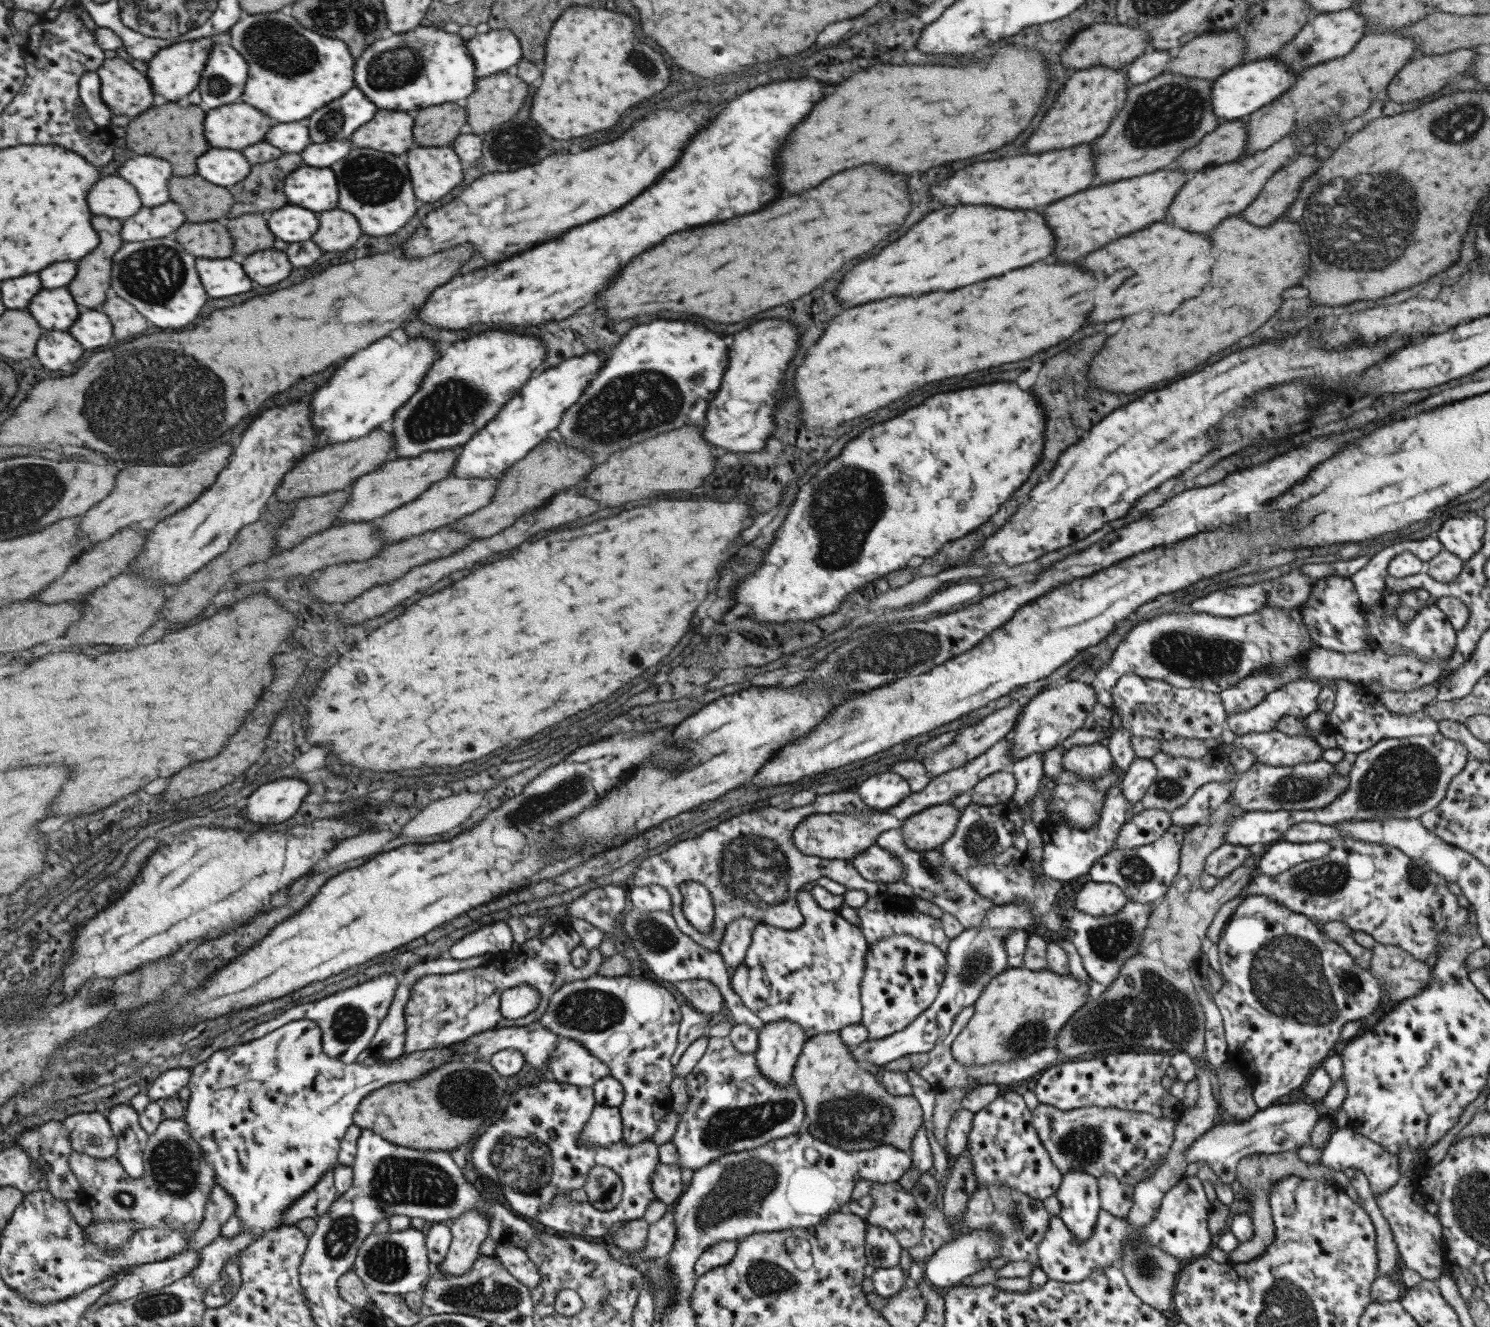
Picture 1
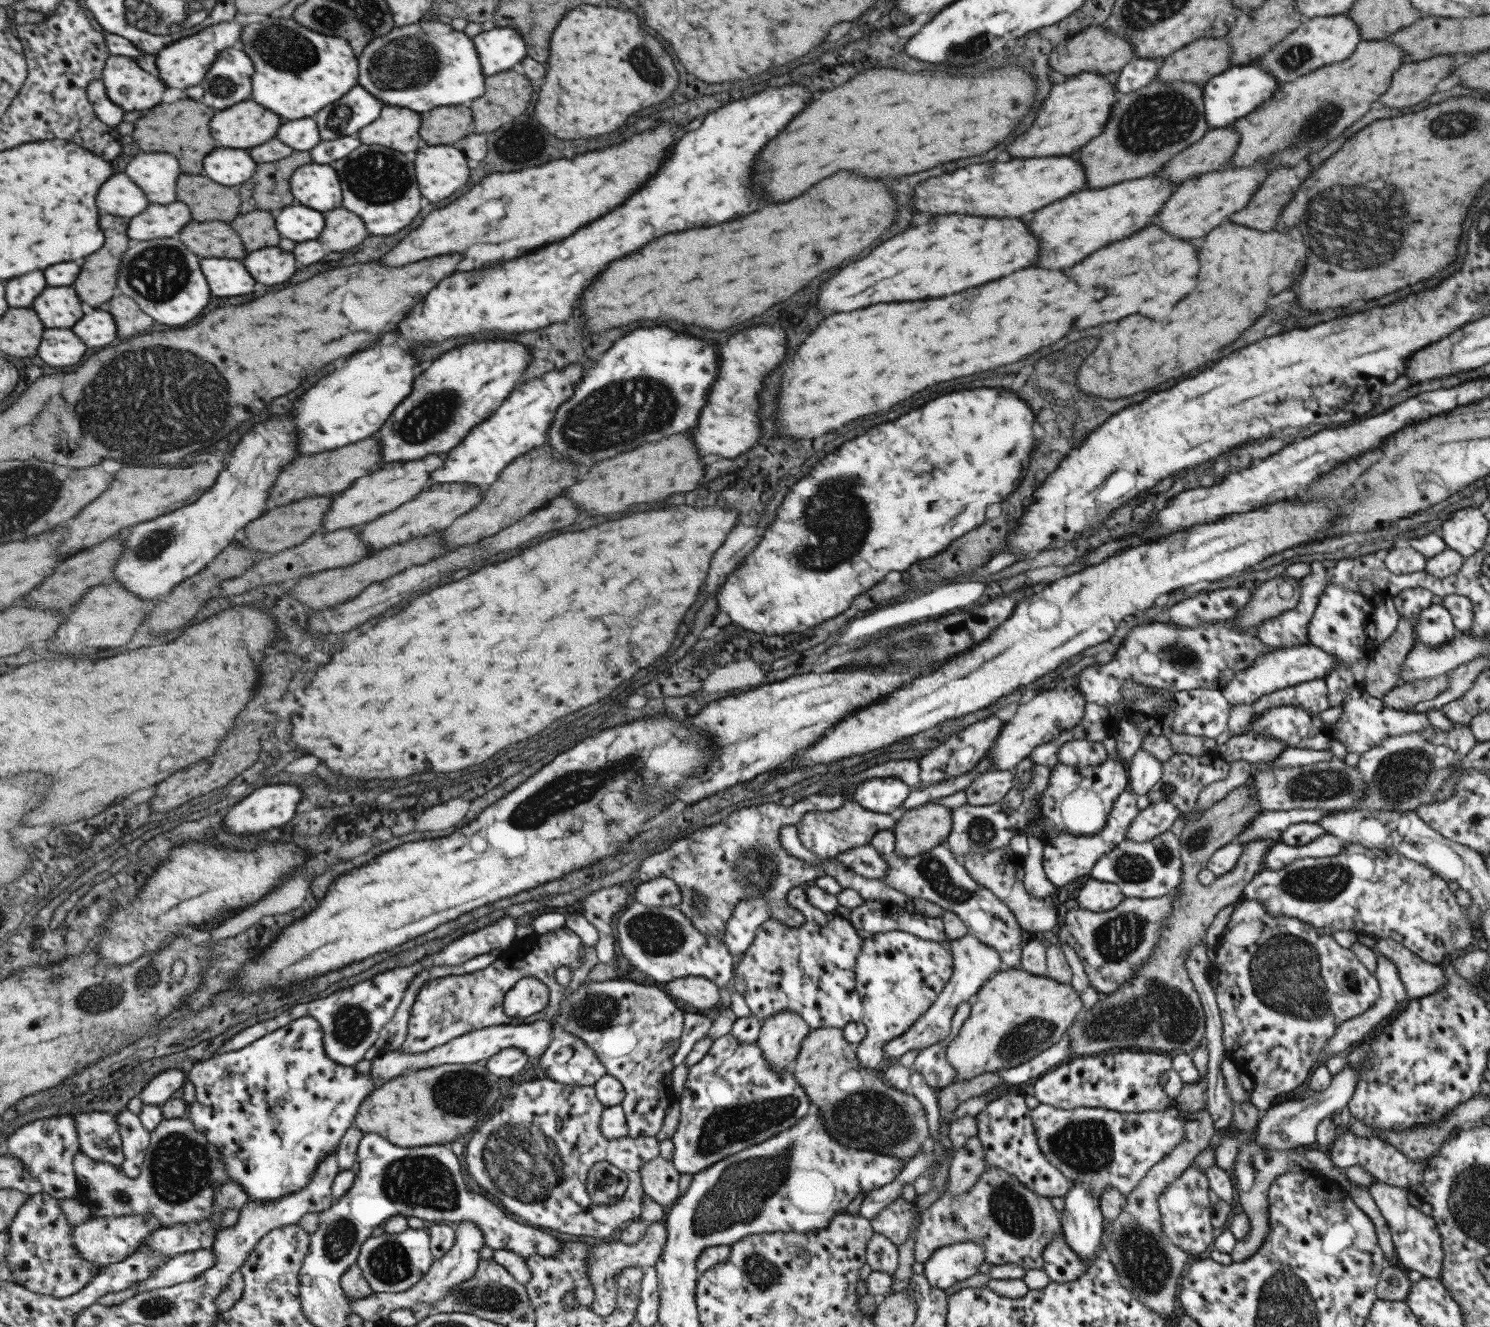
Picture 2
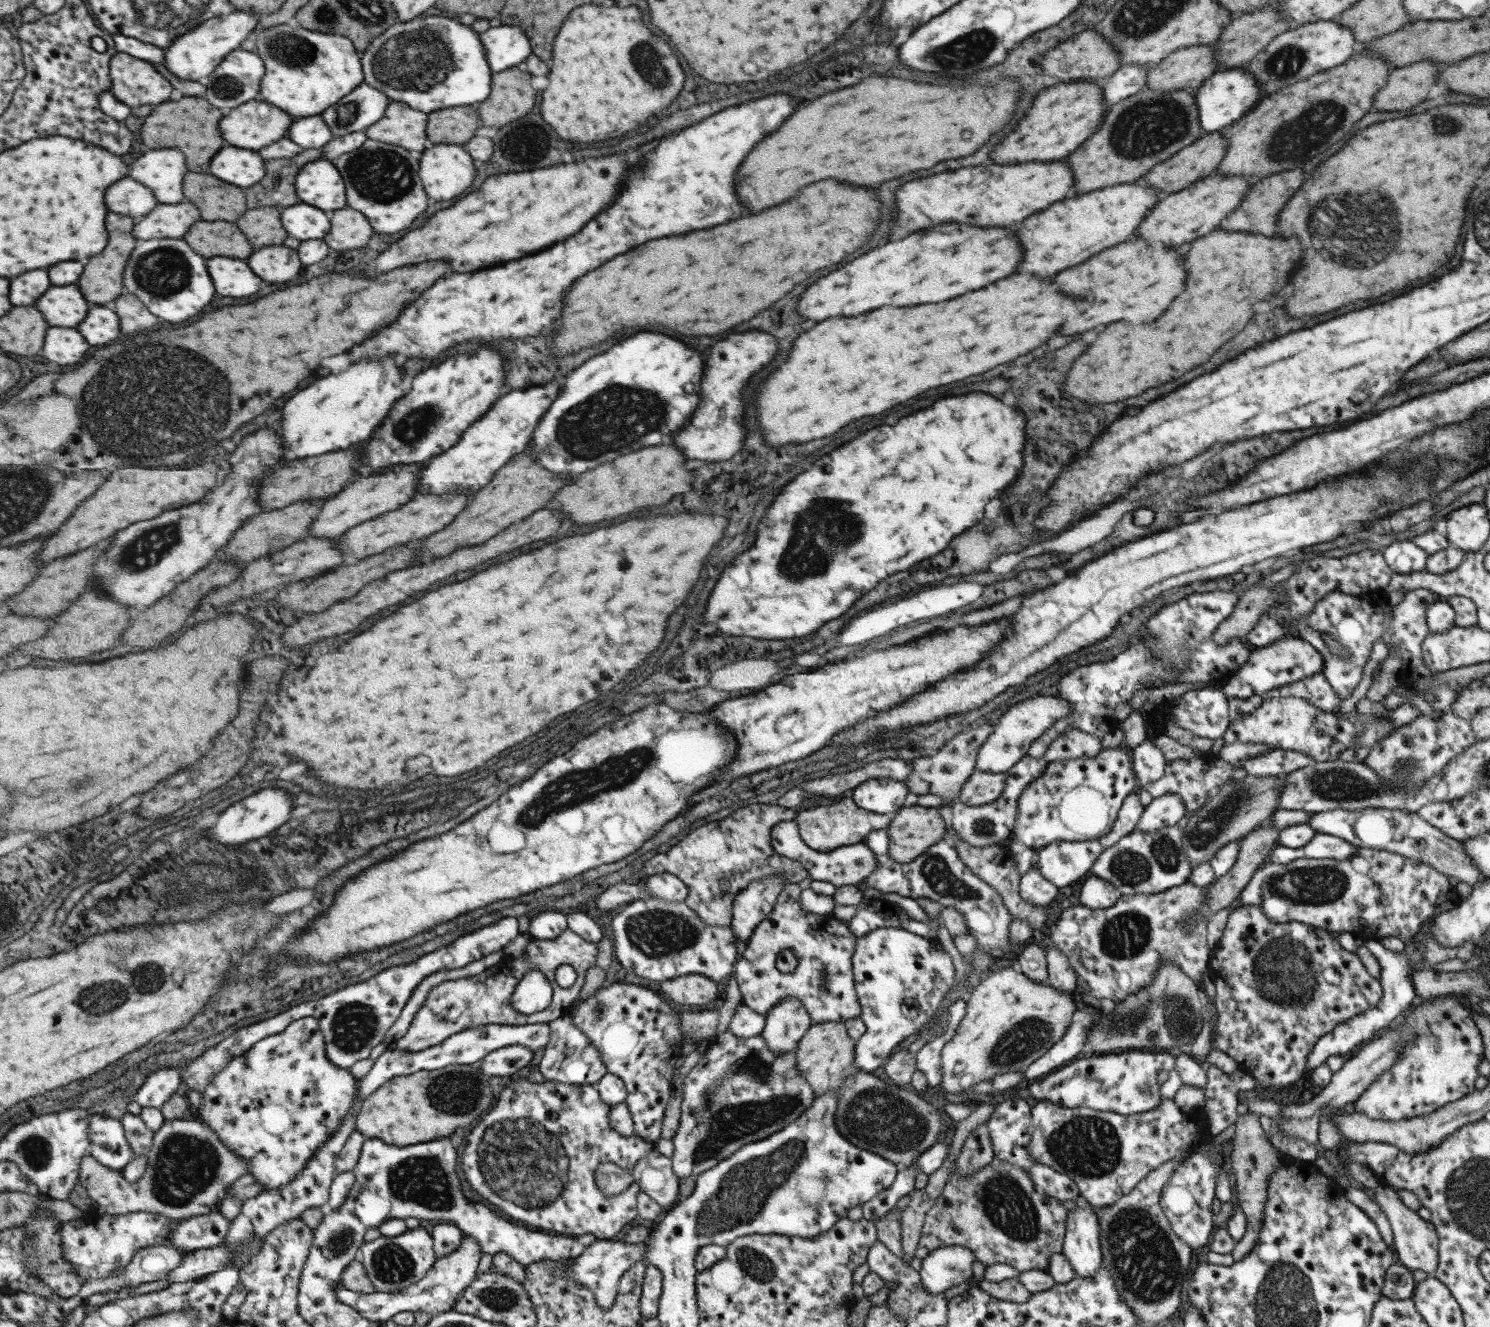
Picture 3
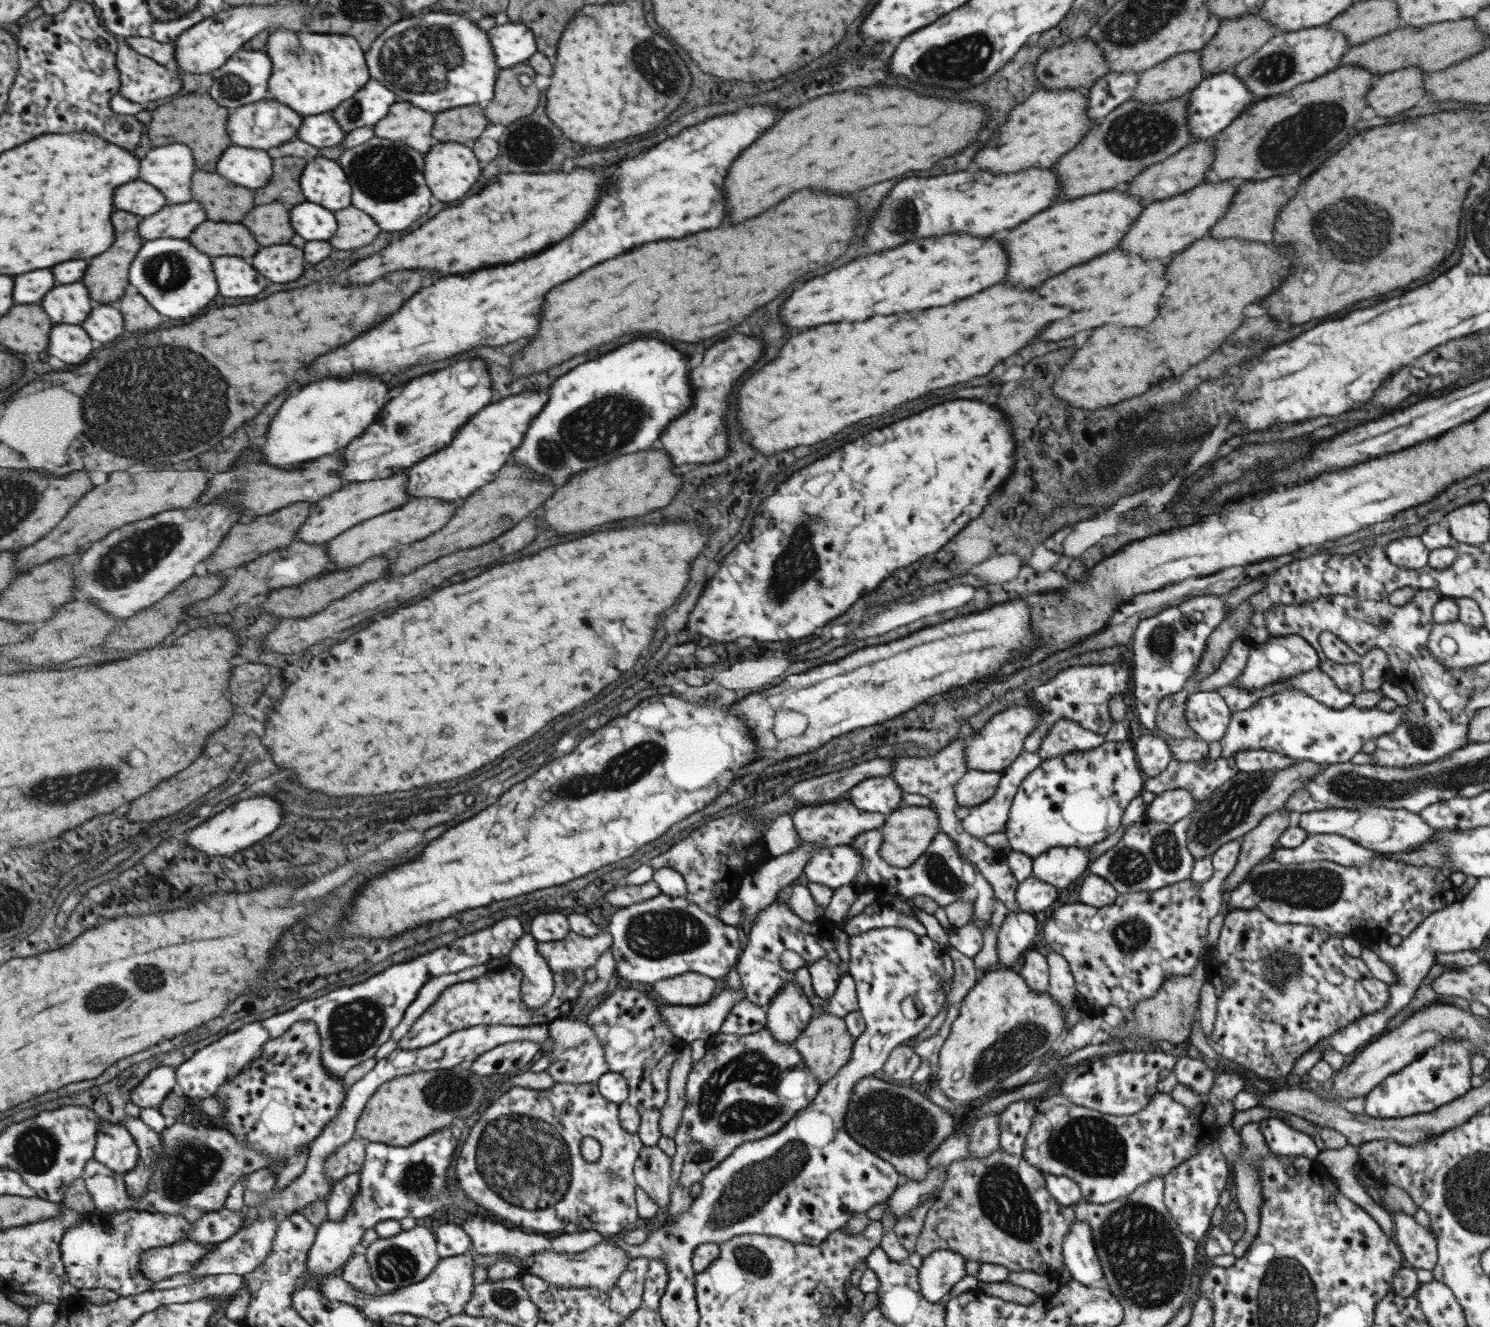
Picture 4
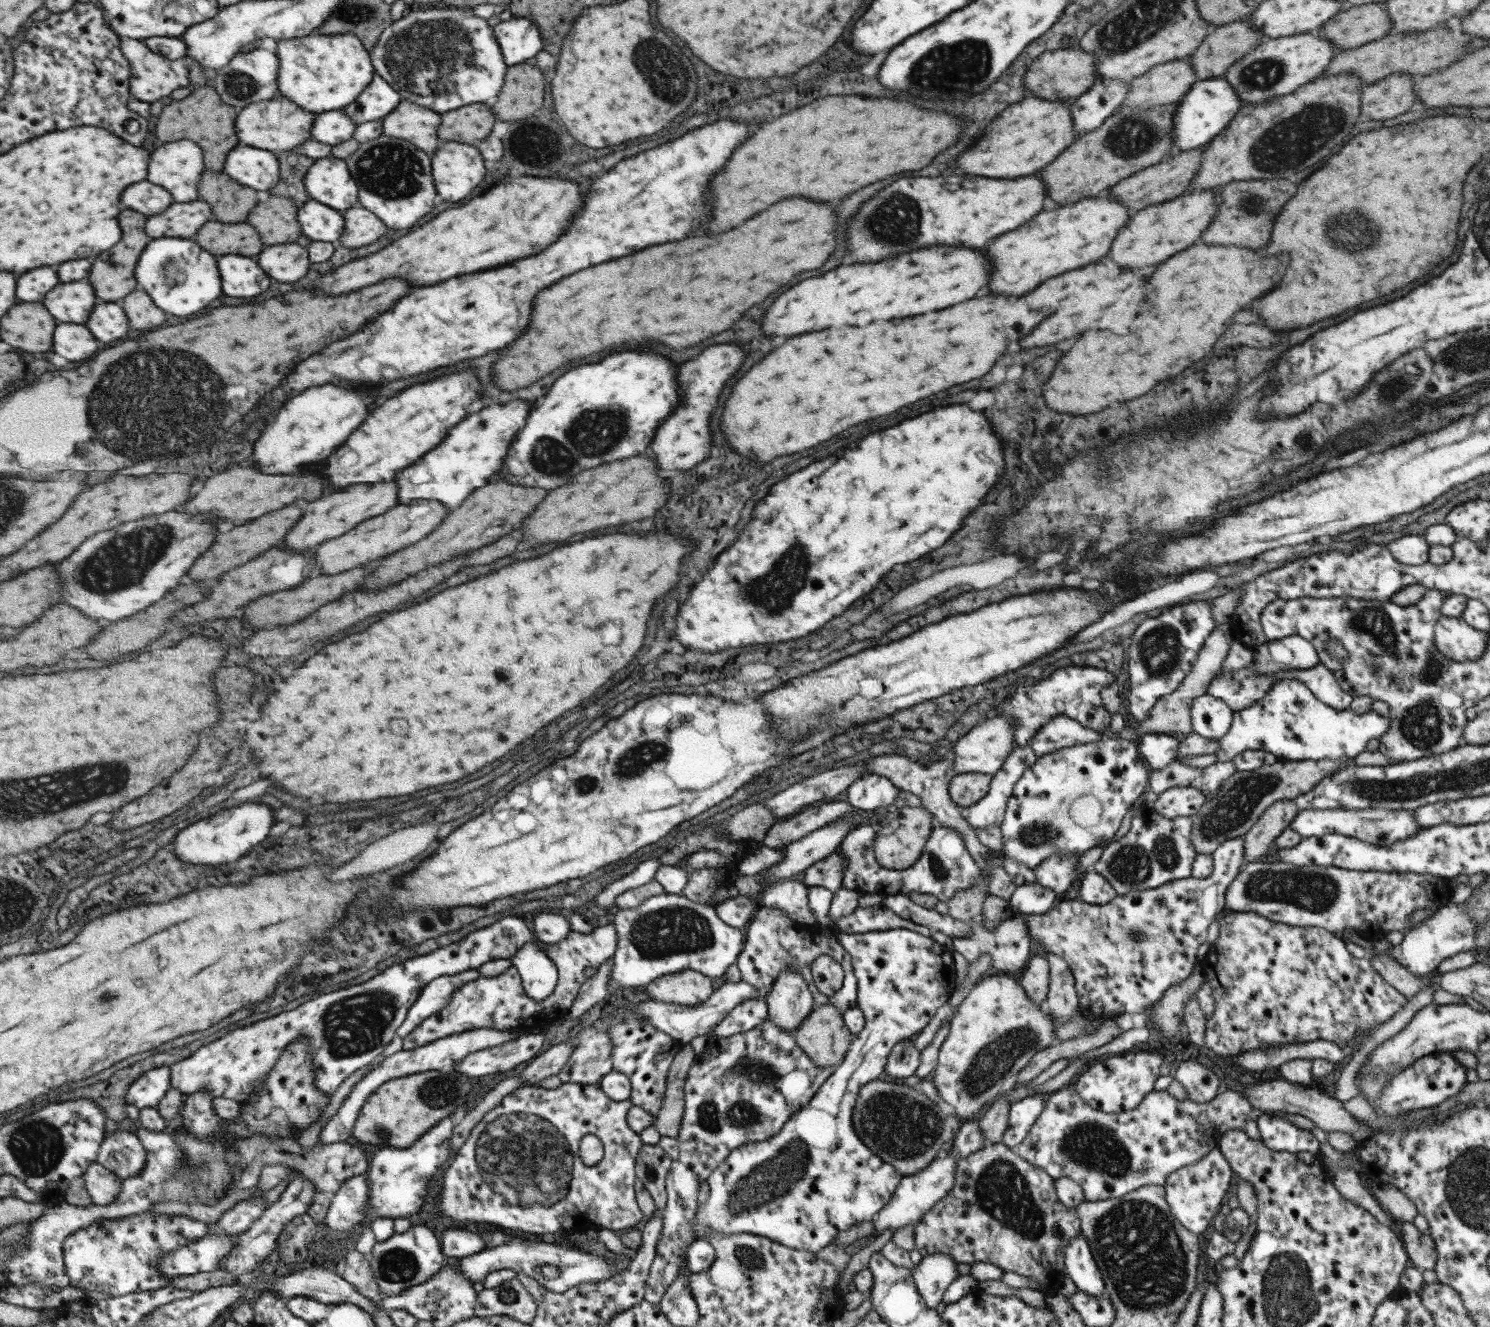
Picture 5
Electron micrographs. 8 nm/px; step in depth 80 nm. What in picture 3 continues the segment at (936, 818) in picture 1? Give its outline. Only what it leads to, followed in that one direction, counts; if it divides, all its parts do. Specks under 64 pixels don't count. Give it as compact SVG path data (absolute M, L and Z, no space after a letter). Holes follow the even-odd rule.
M902 806L885 830L889 856L905 864L945 838L945 822L936 807Z

